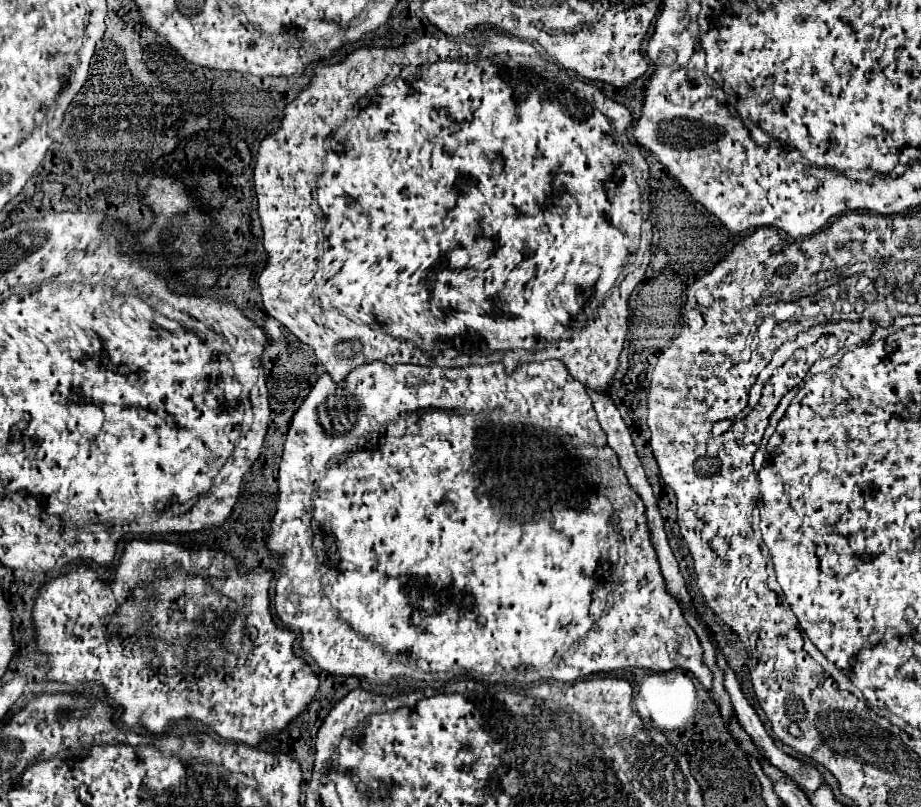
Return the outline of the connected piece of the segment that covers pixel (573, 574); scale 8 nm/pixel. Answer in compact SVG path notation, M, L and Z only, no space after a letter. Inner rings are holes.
M547 359L547 361L543 361L543 363L525 363L525 365L519 365L519 367L517 367L517 369L515 369L515 371L513 371L513 375L507 375L507 373L505 373L505 369L503 369L503 365L501 365L501 363L491 363L491 365L467 365L467 367L453 367L453 369L443 369L443 367L423 367L423 365L387 365L387 363L381 363L381 361L377 361L377 363L369 363L369 365L361 365L361 367L357 367L357 369L353 369L353 371L351 371L351 373L349 373L349 375L347 375L347 379L343 379L343 381L341 381L341 383L335 383L335 381L333 381L333 379L331 379L331 375L329 375L329 373L325 373L325 375L321 375L321 377L319 377L319 379L317 379L317 383L315 383L315 387L313 387L313 389L311 389L311 393L309 393L309 395L307 395L307 397L305 397L305 401L303 401L303 403L301 403L301 407L299 407L299 409L297 409L297 413L295 413L295 415L293 415L293 419L291 419L291 425L289 425L289 431L287 431L287 437L285 437L285 447L283 447L283 455L281 455L281 463L279 463L279 477L277 477L277 487L278 487L278 491L279 491L279 495L278 495L278 499L277 499L277 503L276 503L276 511L275 511L275 515L273 515L273 521L271 521L271 533L269 533L269 539L267 539L267 549L269 549L269 551L271 551L271 553L273 553L273 557L275 557L275 559L279 559L279 563L281 563L281 571L279 571L279 577L277 577L277 587L275 587L275 601L273 601L273 605L275 605L275 613L277 613L277 617L279 617L279 619L281 619L281 623L283 623L283 627L287 627L287 629L291 629L291 631L293 631L293 633L297 633L297 635L299 635L299 637L301 637L301 643L299 643L299 645L301 645L301 649L303 649L303 651L305 651L305 653L307 653L307 655L311 655L311 657L313 657L313 661L315 661L315 663L317 663L317 665L319 665L319 667L321 667L321 669L323 669L323 671L325 671L325 673L329 673L329 675L341 675L341 677L357 677L357 679L365 679L365 681L369 681L369 683L375 683L375 685L397 685L397 683L399 683L399 681L397 681L397 679L407 679L407 681L409 681L409 679L415 679L415 677L413 677L413 671L415 671L415 669L419 669L419 671L423 671L423 673L447 673L447 675L451 675L451 673L455 673L455 671L465 671L465 673L471 673L471 677L473 677L473 679L475 679L475 678L477 678L477 677L478 677L478 681L479 681L479 682L480 682L480 681L481 681L481 682L482 682L482 683L485 683L485 684L486 684L486 685L488 685L488 684L493 684L493 683L503 683L503 684L506 684L506 685L509 685L509 687L515 687L515 689L517 689L517 687L523 687L523 689L525 689L525 687L537 687L537 685L541 685L541 683L565 683L565 685L569 685L569 687L573 687L573 683L575 683L575 681L585 681L585 679L605 679L605 677L609 677L609 673L611 673L611 671L619 671L619 669L627 669L627 667L643 667L643 669L653 669L653 671L671 671L671 669L675 669L675 667L681 667L681 669L685 669L685 671L689 671L689 673L693 673L693 675L695 675L695 677L697 677L697 679L699 679L699 681L701 681L701 683L703 683L703 685L705 685L705 689L707 689L707 691L709 691L709 687L711 687L711 671L709 671L709 669L707 669L707 667L703 667L703 661L701 661L701 659L703 659L703 651L701 651L701 643L699 643L699 639L697 639L697 635L695 635L695 633L693 633L693 629L689 629L689 625L687 625L687 623L685 623L685 619L683 619L683 615L681 615L681 607L679 607L679 603L677 603L677 601L675 601L675 599L673 599L673 597L671 597L671 595L669 595L669 591L665 591L665 579L663 579L663 575L661 575L661 567L659 567L659 563L657 563L657 555L655 555L655 551L653 551L653 543L651 543L651 539L649 539L649 527L647 527L647 519L645 519L645 505L643 505L643 503L641 503L641 497L639 497L639 495L637 495L637 493L633 493L633 487L629 487L629 481L627 481L627 479L625 479L625 471L621 471L621 463L619 463L619 459L617 459L617 453L615 453L615 451L613 451L613 449L611 449L611 447L609 447L609 445L607 445L607 439L605 439L605 431L601 431L601 425L599 425L599 421L597 421L597 413L595 413L595 409L593 409L593 403L591 403L591 397L589 397L589 393L587 393L587 389L585 389L585 385L583 385L583 383L579 383L579 381L577 381L577 379L575 379L575 377L571 377L571 375L569 375L569 371L567 371L567 367L565 367L565 363L561 363L561 361L557 361L557 359ZM375 423L377 423L377 425L383 425L383 423L385 423L385 427L377 427L377 431L375 431L375 429L373 429L373 425L375 425ZM419 465L421 465L421 475L413 475L413 473L415 473L415 467L419 467Z

